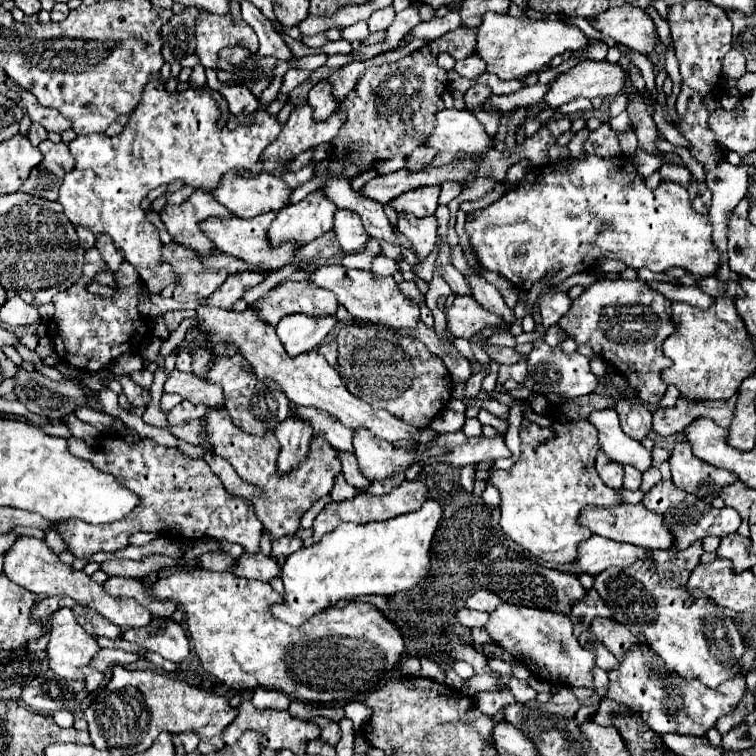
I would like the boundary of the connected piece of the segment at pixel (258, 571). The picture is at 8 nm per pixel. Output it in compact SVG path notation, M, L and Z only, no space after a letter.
M262 553L258 555L240 555L234 567L234 575L246 577L246 579L258 579L258 581L270 581L274 577L280 577L282 567L276 559L266 557Z

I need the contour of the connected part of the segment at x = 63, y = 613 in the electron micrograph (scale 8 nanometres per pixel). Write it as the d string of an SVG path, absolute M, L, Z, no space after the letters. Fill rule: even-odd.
M58 609L50 619L50 669L66 681L82 679L82 667L98 653L98 643L76 621L70 609Z

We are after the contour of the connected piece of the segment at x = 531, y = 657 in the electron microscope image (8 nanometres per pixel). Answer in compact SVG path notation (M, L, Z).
M502 603L496 611L490 613L486 631L502 649L506 649L522 665L534 669L534 675L540 675L540 679L564 687L594 689L594 677L592 677L594 653L580 647L578 639L572 635L570 617L554 611L538 611L538 609Z

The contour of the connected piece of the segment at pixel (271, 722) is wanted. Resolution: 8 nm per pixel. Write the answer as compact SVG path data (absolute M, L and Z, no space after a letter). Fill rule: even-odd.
M244 701L238 709L240 709L238 717L236 717L236 719L230 723L230 727L222 733L222 739L224 739L228 745L234 745L246 729L252 729L252 731L258 731L258 733L264 735L264 739L260 741L262 747L270 747L270 749L274 749L274 751L290 749L290 751L296 753L296 755L304 755L304 753L306 753L306 745L320 735L320 727L318 727L314 721L304 721L304 719L292 717L288 711L256 709L256 707L252 705L252 701Z

